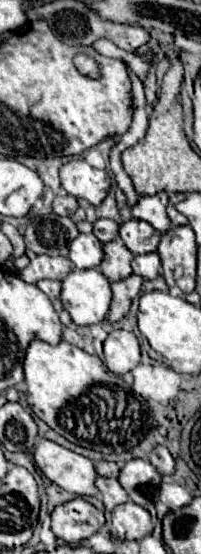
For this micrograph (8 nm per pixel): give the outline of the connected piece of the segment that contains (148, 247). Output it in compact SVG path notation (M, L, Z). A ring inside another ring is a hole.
M132 218L120 226L120 238L132 254L148 254L156 252L162 234L154 230L148 222Z

